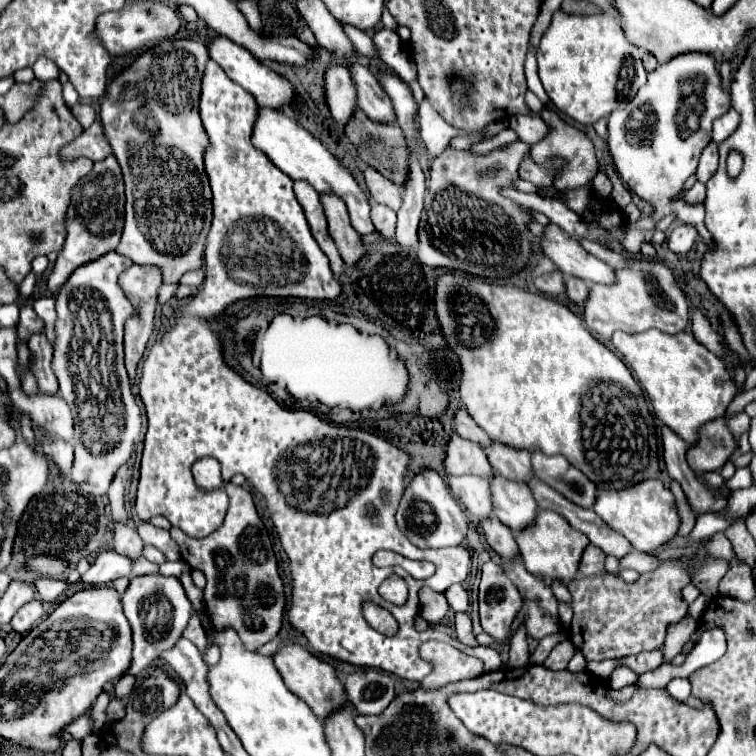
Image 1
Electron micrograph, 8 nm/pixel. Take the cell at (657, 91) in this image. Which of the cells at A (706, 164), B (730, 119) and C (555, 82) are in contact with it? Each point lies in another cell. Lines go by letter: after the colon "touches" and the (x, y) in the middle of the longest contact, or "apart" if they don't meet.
A: touches (701, 155)
B: touches (715, 119)
C: touches (618, 109)

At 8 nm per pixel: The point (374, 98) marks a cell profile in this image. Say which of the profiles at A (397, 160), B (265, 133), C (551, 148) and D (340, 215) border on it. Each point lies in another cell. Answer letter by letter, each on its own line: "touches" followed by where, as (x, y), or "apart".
A: touches (374, 120)
B: apart
C: apart
D: apart

